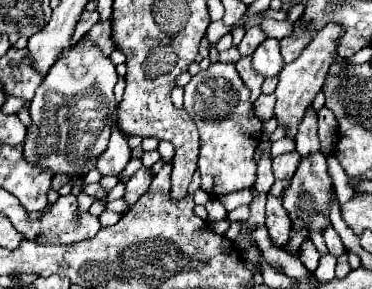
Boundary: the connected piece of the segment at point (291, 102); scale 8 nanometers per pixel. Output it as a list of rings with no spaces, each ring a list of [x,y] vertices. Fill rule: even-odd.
[[[332,22],[330,26],[324,26],[322,30],[318,30],[318,34],[312,38],[310,46],[306,46],[306,50],[290,64],[286,64],[282,68],[282,72],[278,74],[278,86],[276,86],[276,108],[274,108],[274,116],[278,118],[280,124],[288,126],[288,136],[294,138],[298,124],[302,122],[302,116],[306,112],[306,108],[312,104],[312,100],[316,98],[316,94],[320,92],[324,78],[328,74],[330,64],[334,62],[334,58],[338,56],[336,48],[338,48],[338,38],[342,36],[342,26],[338,26],[336,22]]]

